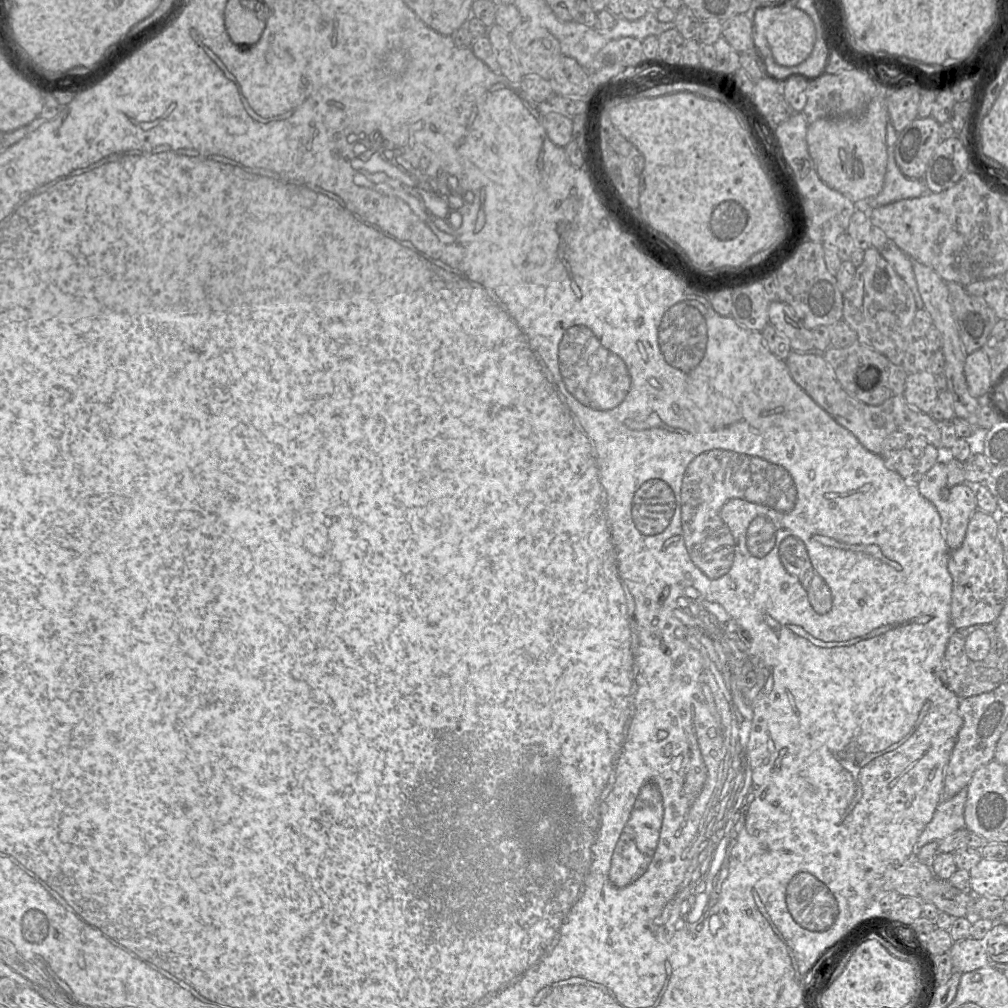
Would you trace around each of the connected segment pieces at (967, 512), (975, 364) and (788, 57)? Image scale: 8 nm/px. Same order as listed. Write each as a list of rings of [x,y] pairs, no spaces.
[[[938,462],[916,485],[920,494],[937,509],[941,517],[945,541],[952,551],[956,550],[965,538],[971,517],[979,510],[974,487],[966,483],[951,485],[948,480],[947,462]]]
[[[977,350],[966,356],[964,375],[969,393],[979,399],[985,400],[990,396],[996,378],[991,378],[992,368],[987,354],[983,350]]]
[[[793,6],[771,22],[766,29],[766,39],[774,61],[781,66],[794,67],[811,54],[816,29],[810,16]]]

